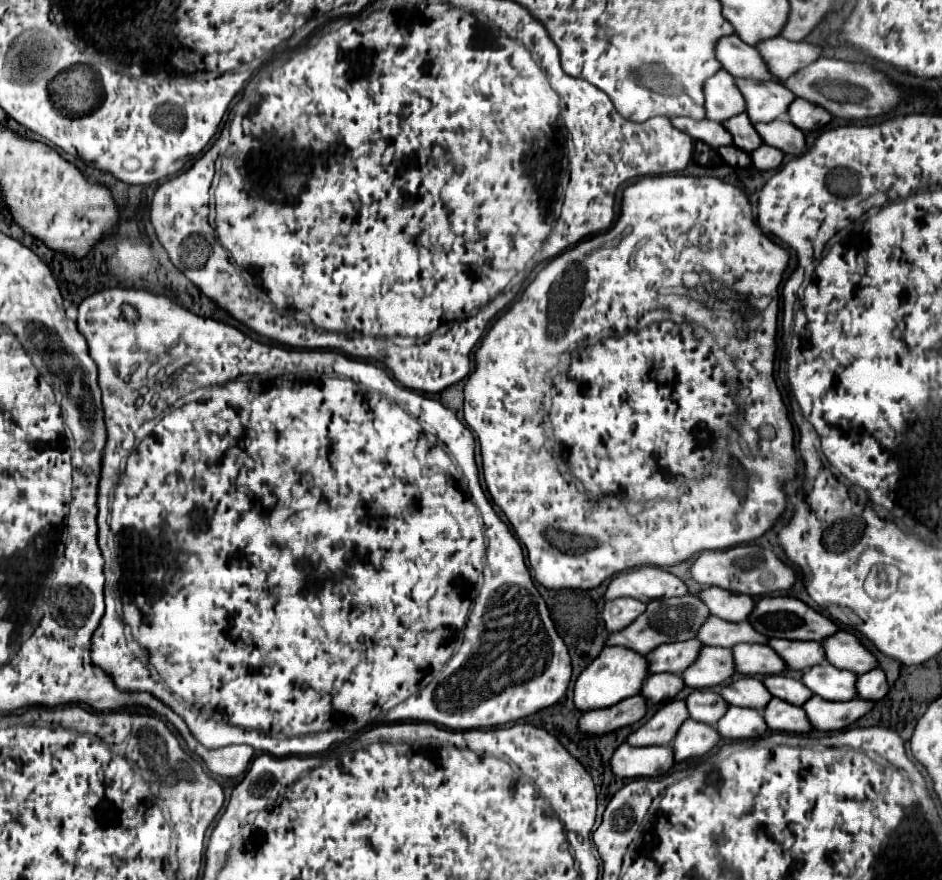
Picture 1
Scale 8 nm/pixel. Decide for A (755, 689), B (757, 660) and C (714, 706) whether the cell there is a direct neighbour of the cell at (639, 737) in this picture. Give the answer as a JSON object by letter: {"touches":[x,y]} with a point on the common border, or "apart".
{"A":"apart","B":"apart","C":{"touches":[687,709]}}

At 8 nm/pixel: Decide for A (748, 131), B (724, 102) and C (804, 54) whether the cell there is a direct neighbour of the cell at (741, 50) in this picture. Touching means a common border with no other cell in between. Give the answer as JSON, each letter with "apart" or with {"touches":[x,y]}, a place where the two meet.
{"A":"apart","B":{"touches":[729,72]},"C":{"touches":[765,61]}}

